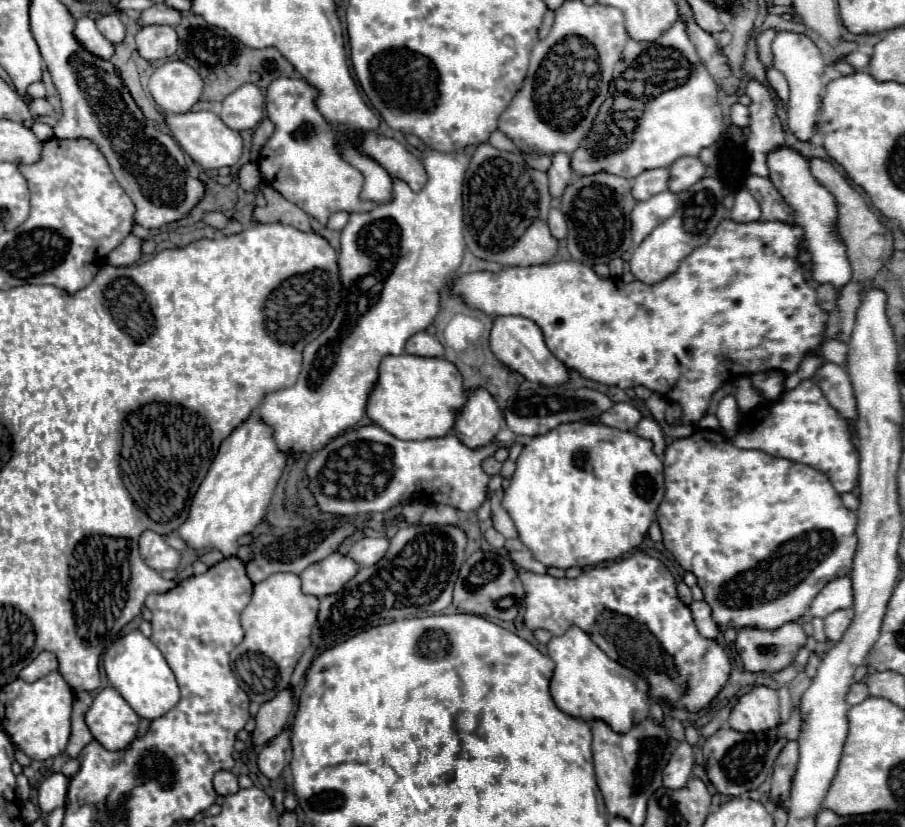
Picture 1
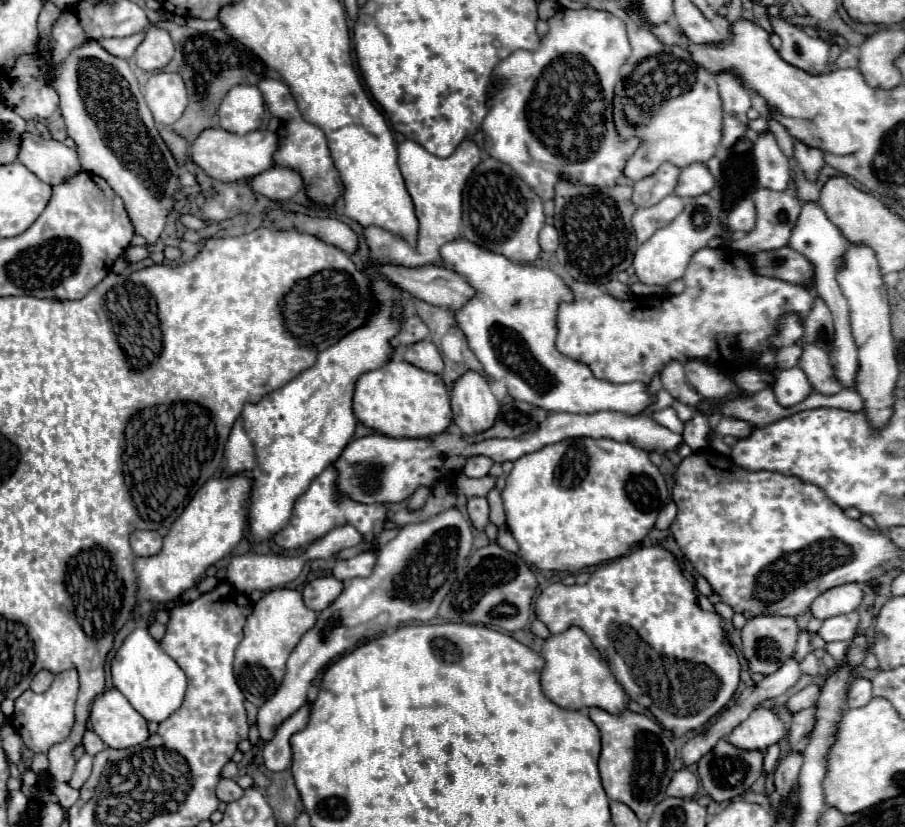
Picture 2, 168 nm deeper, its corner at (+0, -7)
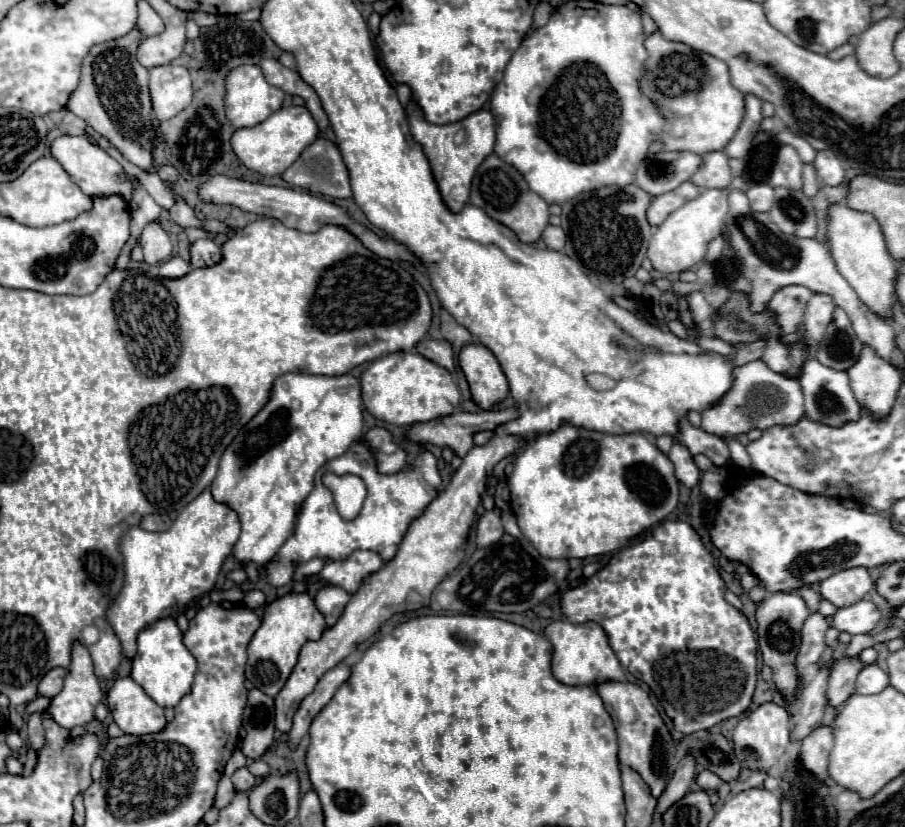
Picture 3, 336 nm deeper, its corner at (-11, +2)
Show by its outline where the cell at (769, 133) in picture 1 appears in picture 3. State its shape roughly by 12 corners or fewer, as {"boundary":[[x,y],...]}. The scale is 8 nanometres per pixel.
{"boundary":[[779,148],[769,184],[799,190],[803,162]]}

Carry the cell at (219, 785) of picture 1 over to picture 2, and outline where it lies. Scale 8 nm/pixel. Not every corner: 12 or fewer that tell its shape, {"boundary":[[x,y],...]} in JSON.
{"boundary":[[220,779],[216,797],[226,803],[240,799],[244,789],[234,779]]}

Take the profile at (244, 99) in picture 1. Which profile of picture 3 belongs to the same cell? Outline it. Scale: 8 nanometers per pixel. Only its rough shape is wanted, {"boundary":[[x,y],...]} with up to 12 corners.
{"boundary":[[259,66],[227,76],[225,112],[235,128],[261,124],[283,104]]}

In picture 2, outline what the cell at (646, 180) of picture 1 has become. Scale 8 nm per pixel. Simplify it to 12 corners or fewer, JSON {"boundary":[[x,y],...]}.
{"boundary":[[664,163],[636,181],[632,201],[650,207],[674,193],[680,169]]}

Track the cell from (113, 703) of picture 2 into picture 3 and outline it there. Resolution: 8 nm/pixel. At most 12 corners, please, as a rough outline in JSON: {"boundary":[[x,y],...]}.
{"boundary":[[117,678],[107,706],[125,734],[165,728],[157,706],[133,678]]}

